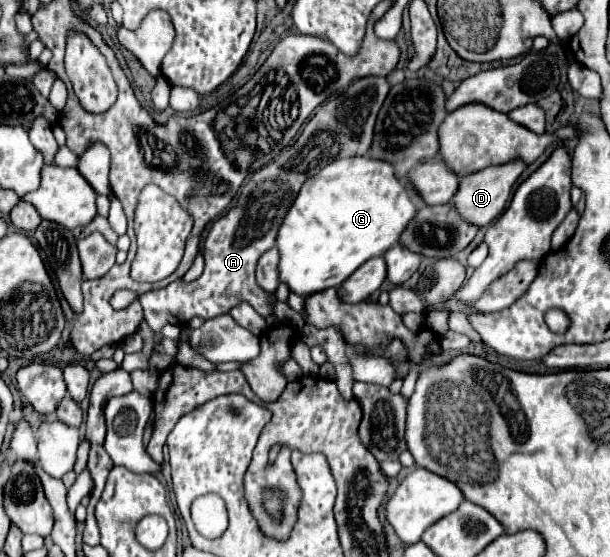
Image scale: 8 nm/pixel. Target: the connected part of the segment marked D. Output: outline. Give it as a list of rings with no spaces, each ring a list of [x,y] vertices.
[[[513,159],[505,165],[493,165],[493,167],[485,167],[481,171],[475,171],[471,175],[461,177],[459,181],[459,191],[453,197],[453,203],[457,205],[457,211],[467,219],[467,221],[475,221],[475,225],[483,227],[493,223],[507,207],[507,201],[511,197],[511,187],[513,183],[519,179],[519,175],[527,169],[527,163],[523,163],[521,159]]]

